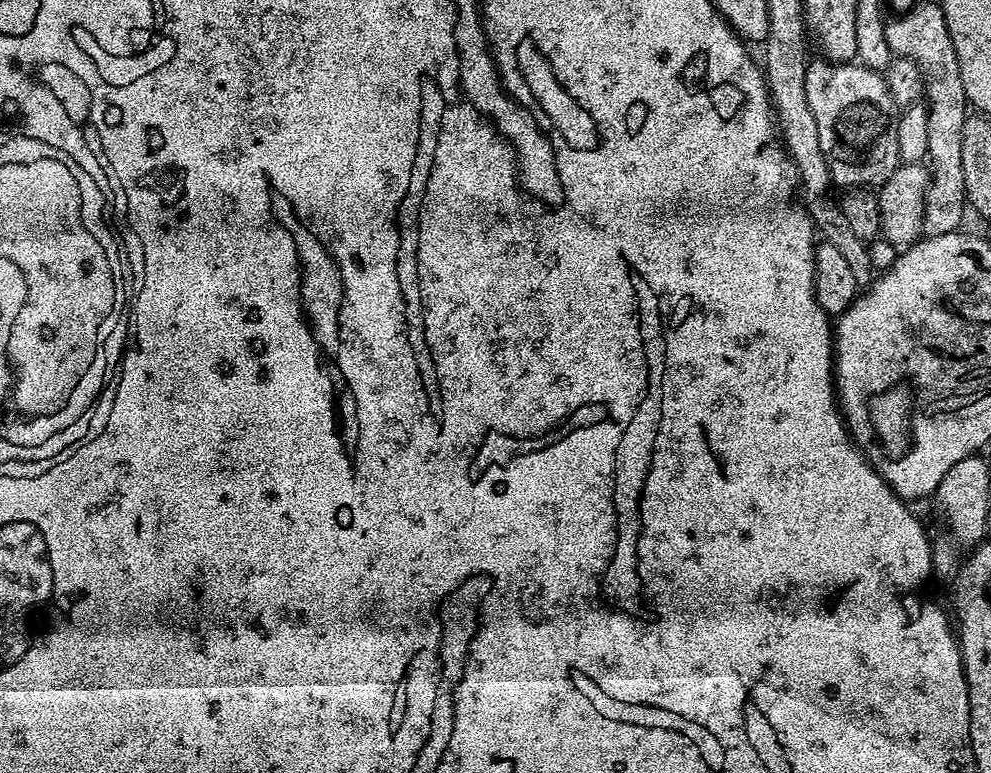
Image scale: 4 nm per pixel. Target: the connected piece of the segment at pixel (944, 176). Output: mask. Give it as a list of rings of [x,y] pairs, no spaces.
[[[917,2],[909,12],[893,15],[885,23],[885,34],[890,52],[897,57],[912,59],[924,80],[923,95],[930,122],[930,146],[926,157],[930,165],[930,179],[924,203],[924,236],[931,238],[950,234],[963,225],[960,223],[966,211],[961,151],[963,124],[970,115],[970,105],[962,86],[958,54],[954,54],[954,42],[950,42],[950,30],[946,30],[944,11],[939,3]]]

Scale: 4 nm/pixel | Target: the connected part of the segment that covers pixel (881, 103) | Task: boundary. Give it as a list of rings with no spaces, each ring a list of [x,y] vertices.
[[[813,59],[806,70],[806,102],[810,102],[810,114],[814,114],[814,122],[818,125],[818,142],[820,153],[826,158],[828,169],[832,175],[832,183],[840,190],[872,190],[877,186],[884,184],[894,174],[894,170],[899,168],[902,161],[900,151],[898,150],[898,122],[901,113],[898,111],[897,104],[891,96],[885,77],[879,71],[868,68],[861,62],[829,62],[827,59]]]

